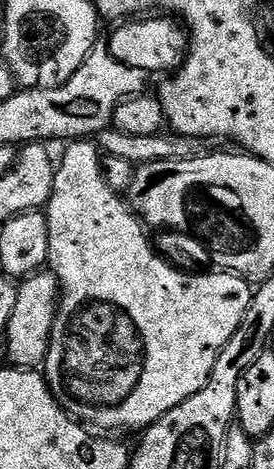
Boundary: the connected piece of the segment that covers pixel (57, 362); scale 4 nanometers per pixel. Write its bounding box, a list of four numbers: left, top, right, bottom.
[43,139,254,431]

